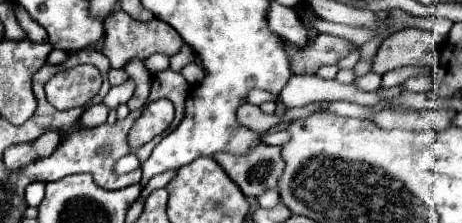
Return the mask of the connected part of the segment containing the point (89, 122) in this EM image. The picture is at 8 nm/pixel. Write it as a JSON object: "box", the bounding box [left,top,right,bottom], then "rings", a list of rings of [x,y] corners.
{"box":[76,103,110,129],"rings":[[[104,103],[92,105],[92,107],[88,107],[88,109],[82,113],[82,117],[80,117],[80,121],[76,123],[76,127],[78,127],[78,129],[92,129],[92,127],[98,127],[98,125],[106,123],[108,113],[110,113],[110,109],[108,109]]]}

